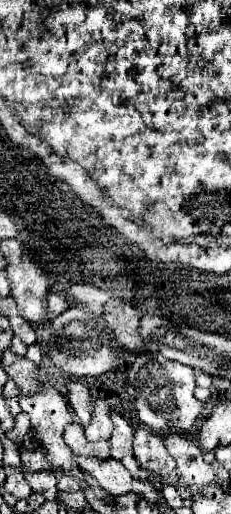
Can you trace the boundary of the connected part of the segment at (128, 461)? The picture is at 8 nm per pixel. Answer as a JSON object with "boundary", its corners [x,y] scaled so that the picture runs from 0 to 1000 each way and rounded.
{"boundary":[[[481,805],[481,821],[489,821],[489,844],[472,852],[481,864],[481,887],[498,895],[515,895],[567,922],[576,930],[610,930],[619,918],[593,903],[593,895],[576,891],[576,872],[567,872],[567,856],[576,856],[576,833],[558,829],[558,821],[541,813],[524,813],[515,805]]]}

